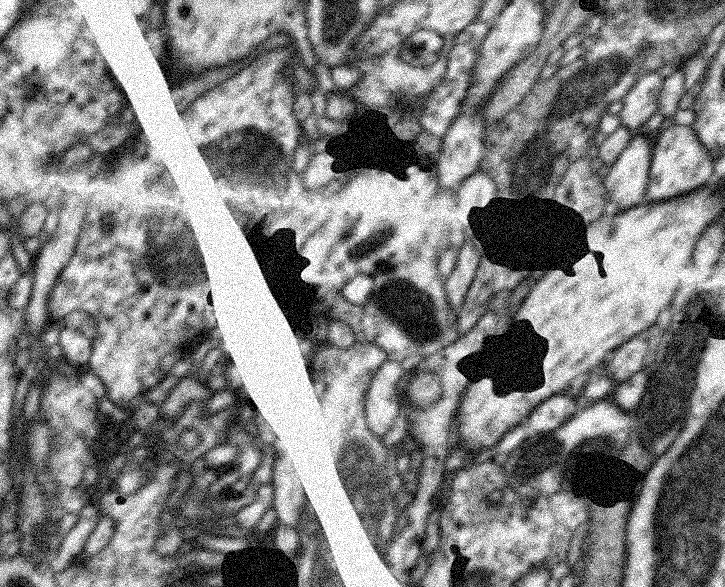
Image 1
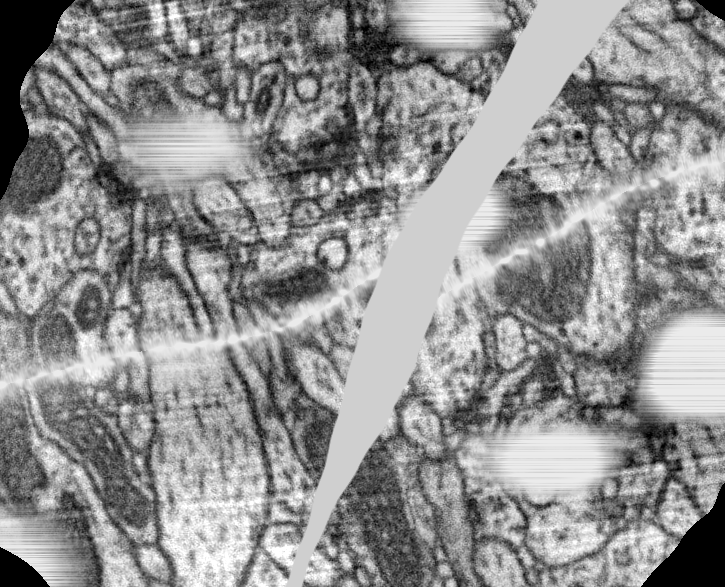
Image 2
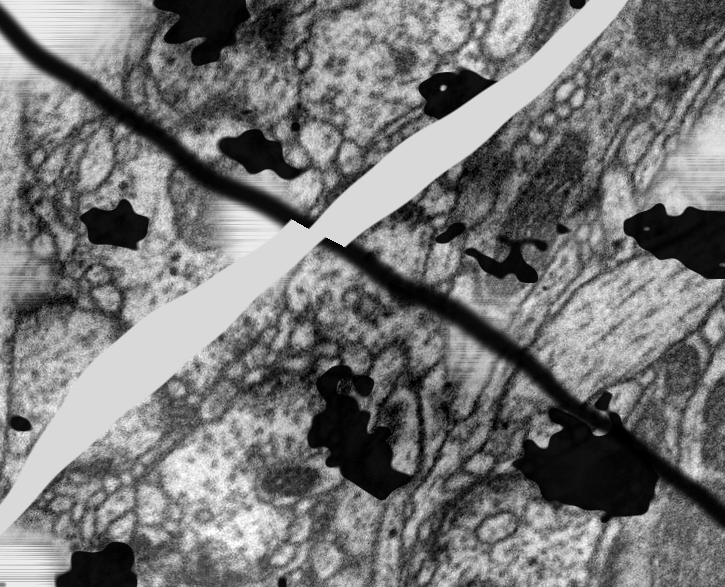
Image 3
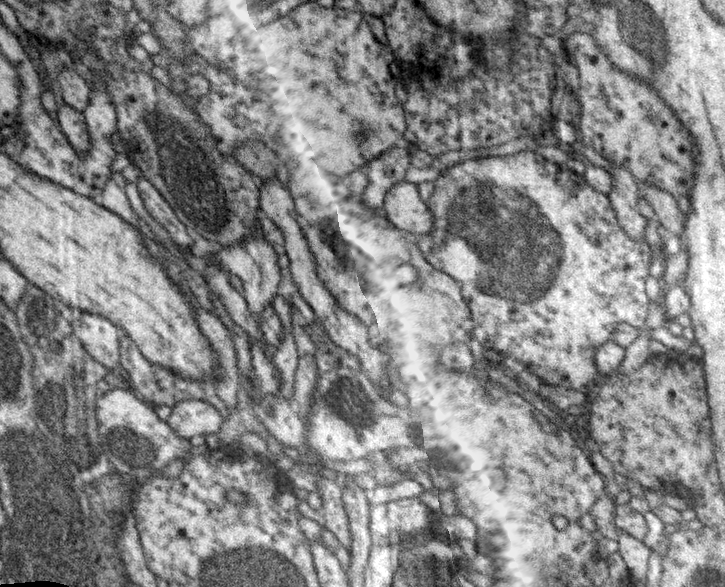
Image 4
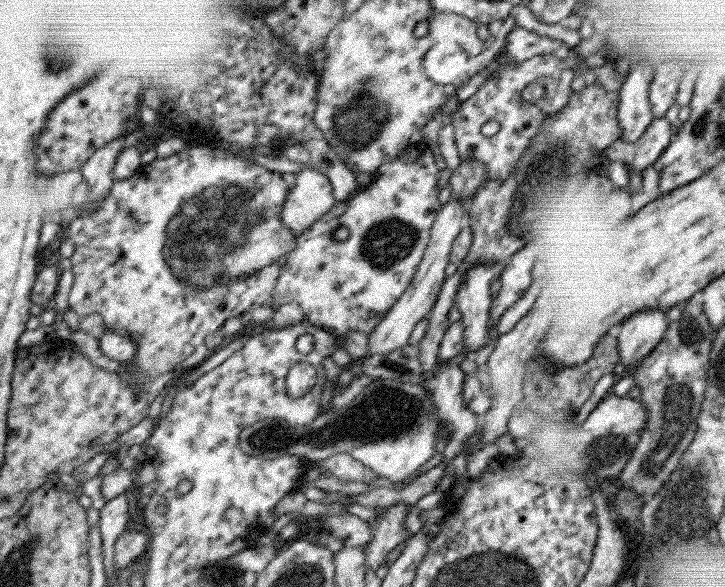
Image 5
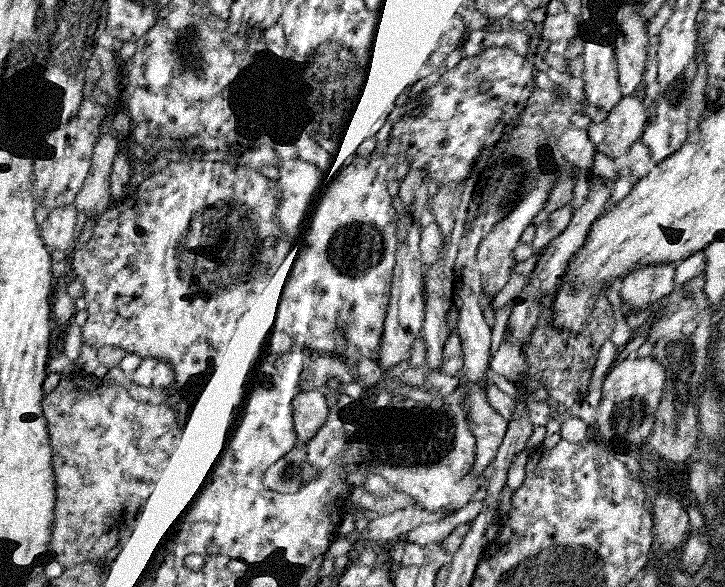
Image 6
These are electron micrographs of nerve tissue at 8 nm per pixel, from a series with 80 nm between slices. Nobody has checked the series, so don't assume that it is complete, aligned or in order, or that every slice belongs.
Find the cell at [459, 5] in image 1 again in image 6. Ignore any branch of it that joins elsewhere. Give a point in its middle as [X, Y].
[340, 70]

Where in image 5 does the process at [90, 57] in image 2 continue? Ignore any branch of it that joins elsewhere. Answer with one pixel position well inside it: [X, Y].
[350, 563]

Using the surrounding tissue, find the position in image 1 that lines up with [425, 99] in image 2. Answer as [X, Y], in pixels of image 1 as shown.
[129, 342]

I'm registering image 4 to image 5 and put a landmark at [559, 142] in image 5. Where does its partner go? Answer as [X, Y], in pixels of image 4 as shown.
[170, 134]

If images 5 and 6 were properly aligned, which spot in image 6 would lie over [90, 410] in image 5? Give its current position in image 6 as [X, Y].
[133, 442]

